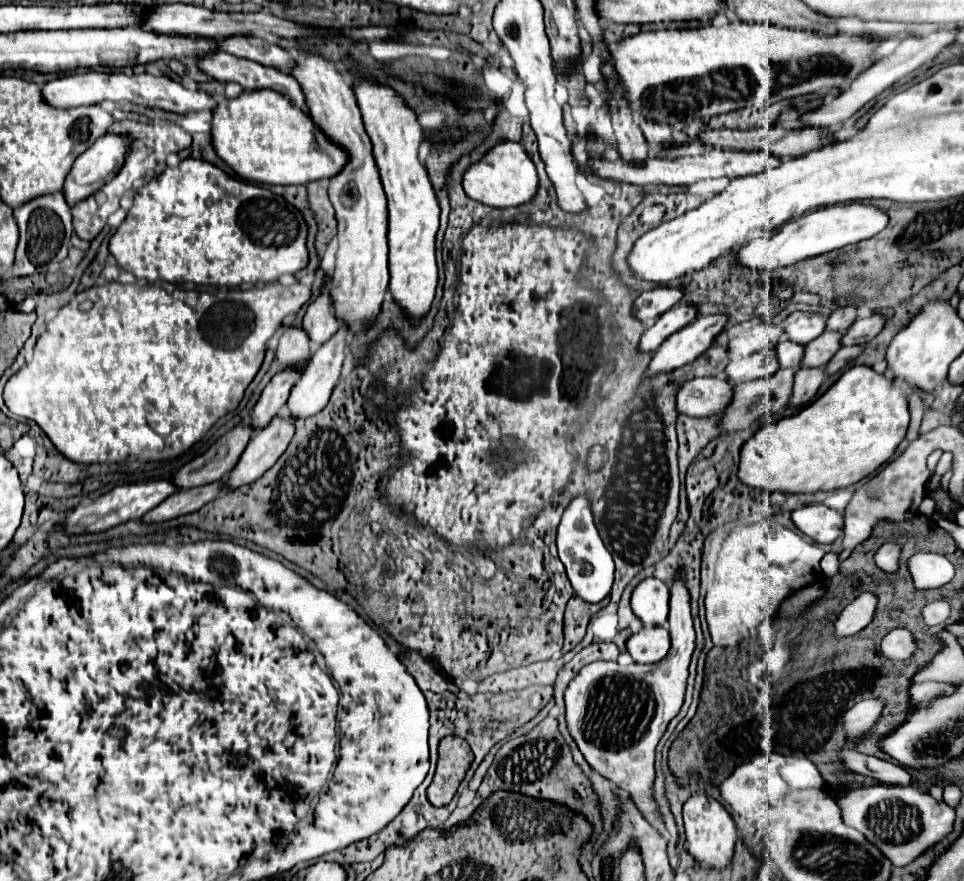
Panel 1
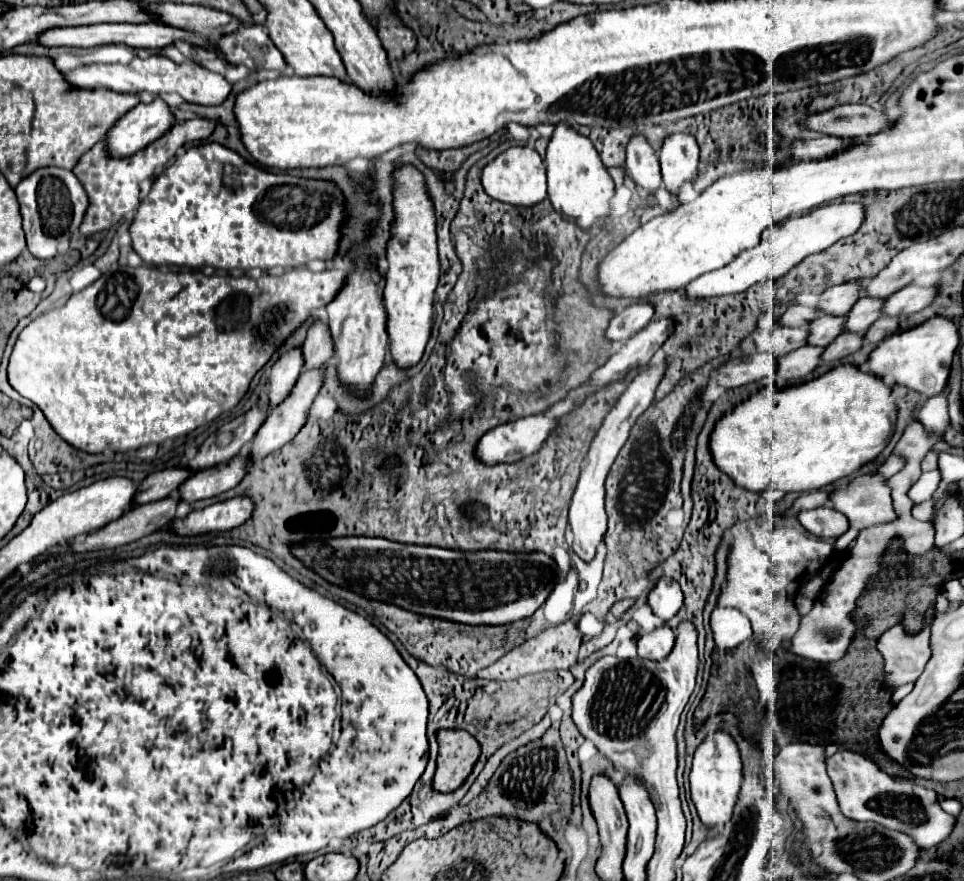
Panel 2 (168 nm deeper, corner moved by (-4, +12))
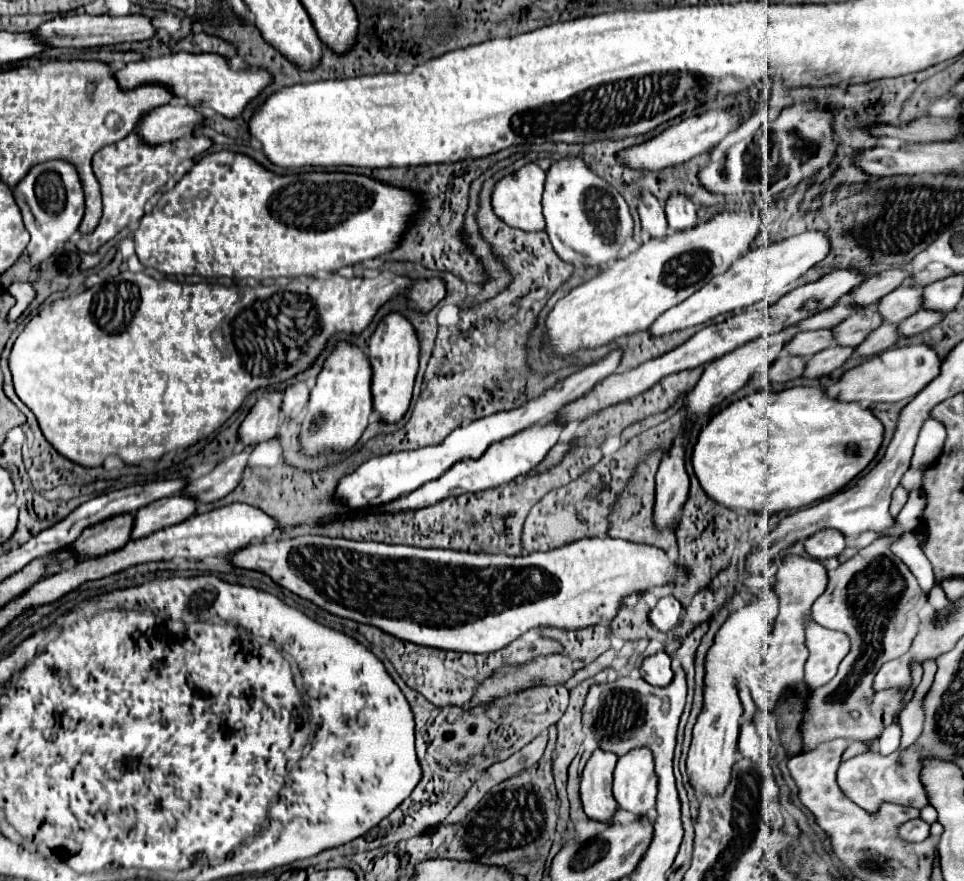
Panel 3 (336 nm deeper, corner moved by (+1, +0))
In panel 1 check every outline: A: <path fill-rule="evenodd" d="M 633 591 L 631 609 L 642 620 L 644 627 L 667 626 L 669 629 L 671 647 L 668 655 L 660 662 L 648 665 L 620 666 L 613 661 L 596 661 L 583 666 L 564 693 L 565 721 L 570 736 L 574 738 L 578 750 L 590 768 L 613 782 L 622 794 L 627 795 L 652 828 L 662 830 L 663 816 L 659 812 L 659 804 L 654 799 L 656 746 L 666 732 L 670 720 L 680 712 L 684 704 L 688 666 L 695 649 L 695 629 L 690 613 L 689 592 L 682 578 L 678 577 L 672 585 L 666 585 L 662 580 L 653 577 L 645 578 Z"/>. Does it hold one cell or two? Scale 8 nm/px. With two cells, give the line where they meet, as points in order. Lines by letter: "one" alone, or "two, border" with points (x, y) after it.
A: two, border (669, 585), (670, 595), (666, 625)

